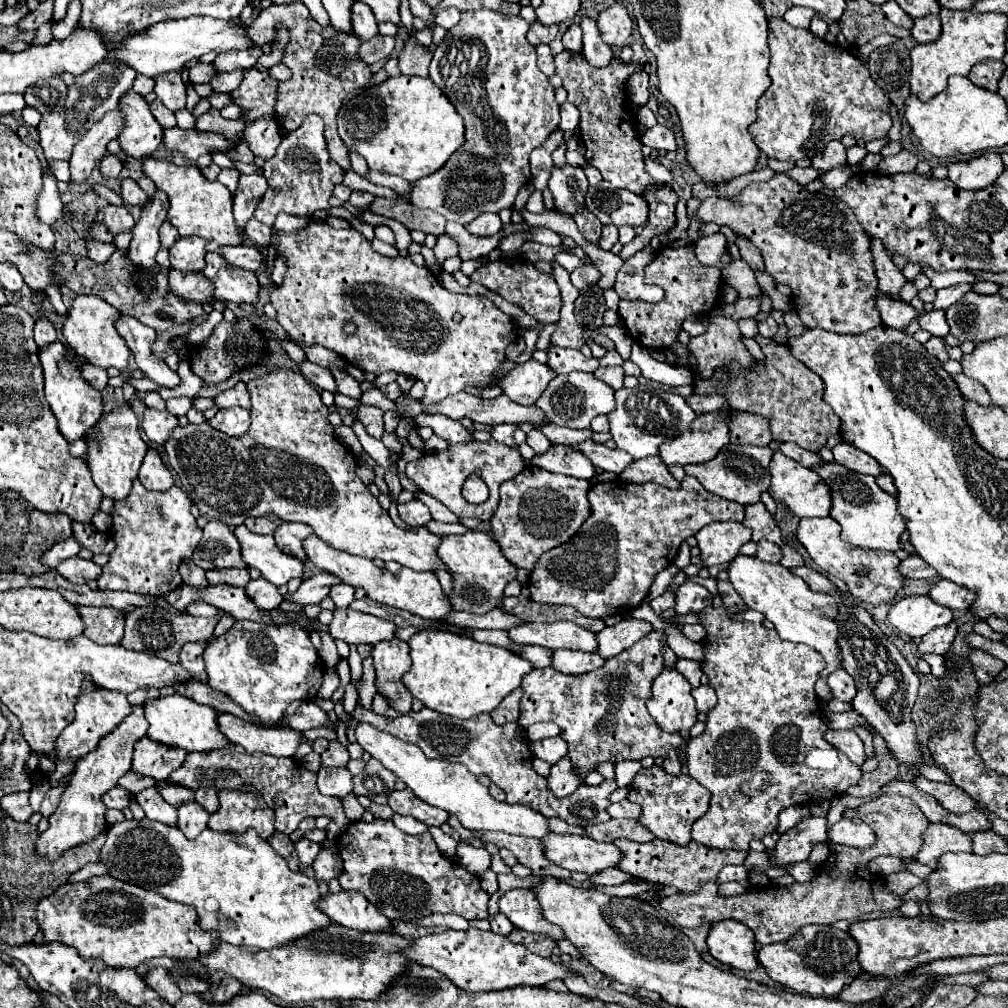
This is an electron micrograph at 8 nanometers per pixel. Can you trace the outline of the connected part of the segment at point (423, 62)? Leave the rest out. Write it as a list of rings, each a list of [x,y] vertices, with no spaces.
[[[410,35],[404,43],[404,49],[398,55],[398,67],[404,75],[428,75],[428,65],[430,65],[432,53],[428,51],[426,45],[418,43],[414,35]]]

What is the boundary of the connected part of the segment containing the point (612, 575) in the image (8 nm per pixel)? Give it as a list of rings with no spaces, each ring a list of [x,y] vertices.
[[[684,477],[680,489],[664,489],[664,485],[656,483],[642,483],[642,485],[622,481],[596,483],[590,489],[588,499],[592,515],[584,521],[584,525],[568,543],[554,547],[536,561],[536,567],[532,569],[528,581],[534,601],[550,605],[554,603],[570,605],[586,617],[608,617],[630,613],[644,601],[656,573],[674,561],[680,545],[688,537],[696,535],[702,527],[706,527],[712,521],[740,523],[744,519],[744,507],[740,503],[712,495],[694,477]]]

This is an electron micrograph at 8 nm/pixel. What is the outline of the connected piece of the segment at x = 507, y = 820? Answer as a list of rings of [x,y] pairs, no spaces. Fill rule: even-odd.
[[[360,723],[356,727],[356,741],[366,749],[374,759],[378,759],[386,769],[394,771],[422,801],[440,807],[448,811],[450,815],[456,815],[460,823],[468,829],[490,829],[490,831],[506,831],[514,835],[526,835],[526,837],[544,837],[548,833],[546,817],[542,817],[538,811],[526,805],[510,805],[496,801],[490,797],[488,787],[484,787],[474,773],[468,771],[468,767],[444,759],[426,759],[424,753],[410,743],[404,743],[384,731],[374,729],[368,723]]]

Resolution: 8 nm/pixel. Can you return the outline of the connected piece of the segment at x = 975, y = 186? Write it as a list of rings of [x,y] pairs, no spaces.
[[[984,153],[966,163],[952,163],[948,167],[948,179],[962,189],[978,191],[994,185],[1004,171],[1004,161],[998,153]]]

